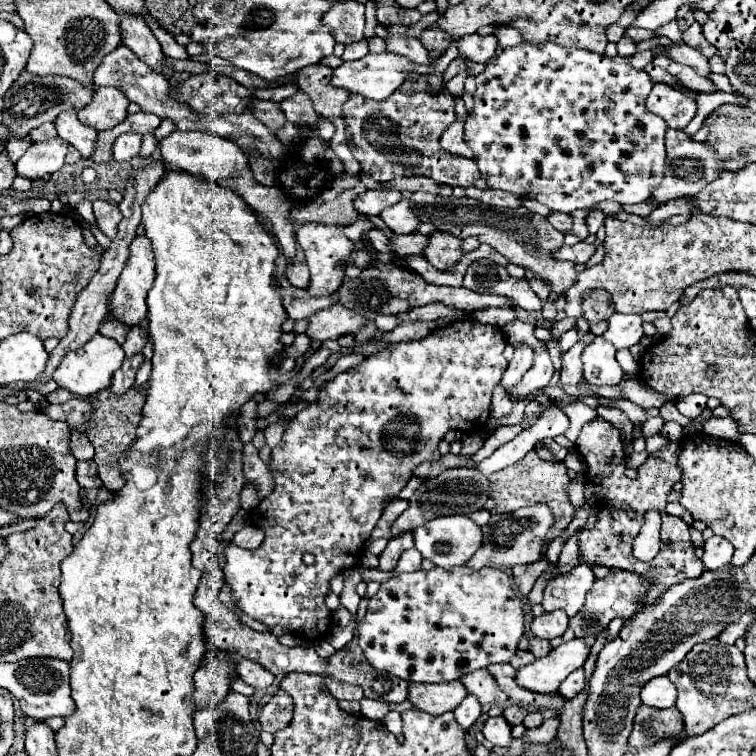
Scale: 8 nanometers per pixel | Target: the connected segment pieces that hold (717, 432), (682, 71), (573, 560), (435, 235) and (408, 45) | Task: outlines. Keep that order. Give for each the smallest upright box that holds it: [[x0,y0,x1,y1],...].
[[702,417,742,441],[655,54,711,92],[559,532,579,574],[423,230,463,270],[385,34,431,66]]

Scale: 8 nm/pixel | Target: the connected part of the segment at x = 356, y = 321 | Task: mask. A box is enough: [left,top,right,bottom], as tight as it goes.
[305,304,367,342]

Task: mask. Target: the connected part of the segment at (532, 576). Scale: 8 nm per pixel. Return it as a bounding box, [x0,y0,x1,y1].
[511,558,547,596]

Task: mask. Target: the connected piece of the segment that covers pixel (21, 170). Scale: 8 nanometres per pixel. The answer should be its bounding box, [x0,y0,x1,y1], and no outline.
[15,138,67,180]

